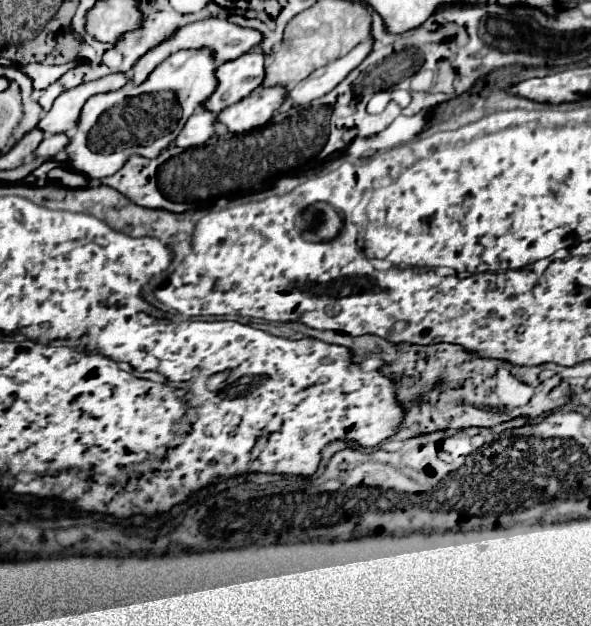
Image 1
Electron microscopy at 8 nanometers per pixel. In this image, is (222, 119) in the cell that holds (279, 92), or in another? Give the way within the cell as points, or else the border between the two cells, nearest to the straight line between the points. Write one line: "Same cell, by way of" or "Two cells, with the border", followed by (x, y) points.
Same cell, by way of (232, 124)

